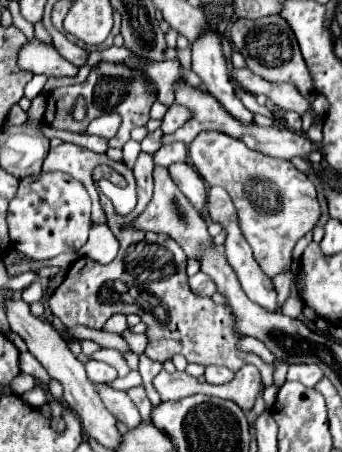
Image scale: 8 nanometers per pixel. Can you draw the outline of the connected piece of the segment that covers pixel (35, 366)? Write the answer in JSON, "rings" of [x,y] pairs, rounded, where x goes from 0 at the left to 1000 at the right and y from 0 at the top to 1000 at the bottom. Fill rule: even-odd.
{"rings":[[[64,779],[58,783],[58,810],[64,810],[64,823],[76,823],[76,827],[88,827],[88,832],[99,832],[111,845],[123,845],[123,850],[140,850],[152,836],[140,832],[140,823],[123,814],[123,805],[105,796],[105,792],[94,792],[82,779]]]}

